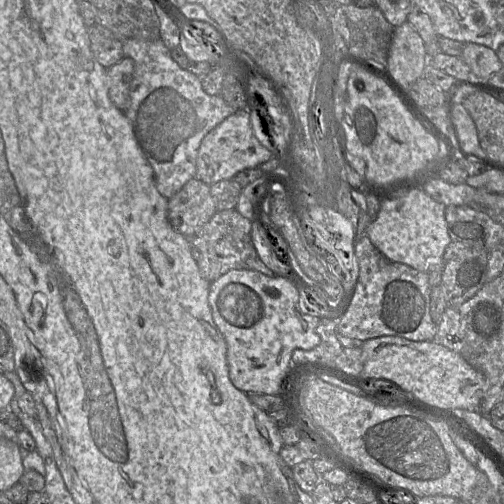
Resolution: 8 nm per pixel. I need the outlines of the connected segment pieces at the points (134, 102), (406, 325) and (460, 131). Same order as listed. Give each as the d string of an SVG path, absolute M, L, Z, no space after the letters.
M128 38L123 40L124 57L134 61L134 73L130 83L130 105L124 111L131 123L136 140L154 171L158 192L169 199L189 180L196 176L197 151L202 139L228 116L236 112L220 95L209 95L202 87L201 79L181 68L172 58L170 50L161 39L145 41Z
M366 235L356 242L354 253L359 276L348 308L336 319L337 331L359 342L381 336L397 336L416 342L433 341L437 324L430 315L432 288L426 272L388 260Z
M454 104L452 108L454 132L458 138L459 146L464 155L474 155L483 159L483 163L495 163L488 158L480 146L478 132L474 121L463 107L463 104Z

